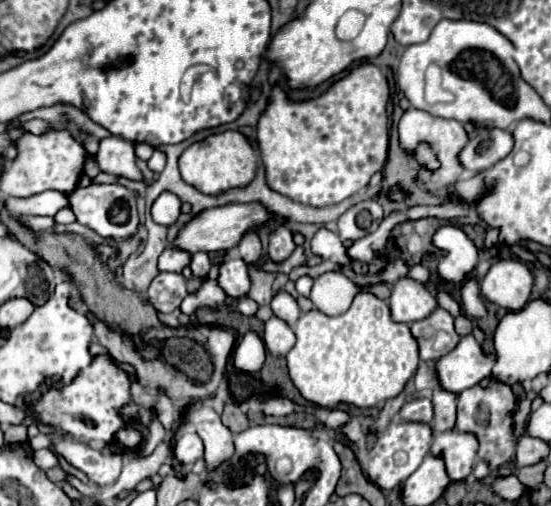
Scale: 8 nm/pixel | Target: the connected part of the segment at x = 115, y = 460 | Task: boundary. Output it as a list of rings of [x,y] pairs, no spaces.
[[[38,434],[36,438],[30,440],[30,444],[34,450],[48,448],[48,444],[54,444],[58,454],[62,454],[74,468],[82,470],[98,486],[114,484],[120,476],[120,468],[124,460],[124,454],[120,452],[103,453],[88,444],[76,442],[72,438],[62,438],[58,434],[52,436]]]

